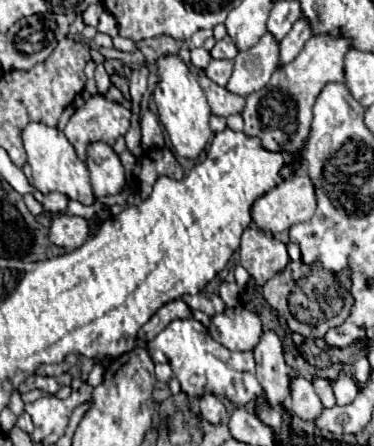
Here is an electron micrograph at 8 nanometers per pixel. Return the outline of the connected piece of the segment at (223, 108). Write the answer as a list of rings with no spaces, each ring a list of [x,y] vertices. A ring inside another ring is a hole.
[[[199,70],[197,80],[199,80],[201,88],[207,94],[207,102],[211,106],[213,114],[217,114],[217,116],[231,116],[231,114],[237,114],[237,112],[243,110],[245,98],[237,96],[237,94],[229,92],[227,88],[215,84],[213,80],[209,80],[207,74],[205,74],[205,70]]]

